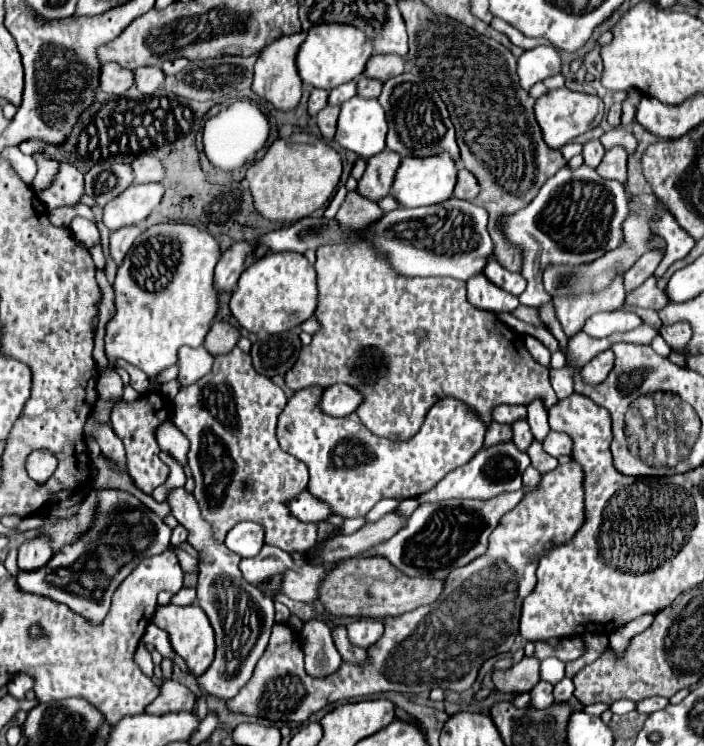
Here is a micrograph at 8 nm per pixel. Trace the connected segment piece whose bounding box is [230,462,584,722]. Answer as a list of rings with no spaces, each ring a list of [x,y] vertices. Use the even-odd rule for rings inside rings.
[[[568,462],[558,466],[556,470],[542,474],[540,484],[526,492],[524,498],[518,502],[516,508],[506,512],[496,526],[496,530],[490,534],[490,546],[486,554],[478,556],[470,564],[456,568],[448,578],[442,596],[438,602],[432,602],[428,606],[420,606],[414,612],[402,614],[398,618],[386,618],[384,620],[384,636],[368,648],[370,654],[370,666],[350,666],[342,664],[342,668],[326,678],[312,678],[304,670],[304,652],[300,646],[300,640],[286,624],[274,624],[270,642],[262,654],[262,658],[256,664],[256,670],[248,684],[230,700],[230,708],[234,712],[244,712],[258,718],[268,718],[270,722],[306,722],[314,712],[322,710],[328,702],[338,700],[358,701],[364,696],[374,692],[430,692],[432,688],[442,690],[454,690],[464,692],[468,690],[480,666],[490,656],[496,656],[500,652],[508,652],[516,634],[518,634],[518,620],[520,620],[520,608],[522,600],[534,590],[536,584],[536,566],[538,558],[542,554],[562,542],[568,542],[570,536],[582,526],[584,522],[584,490],[582,490],[582,468],[576,462]]]

